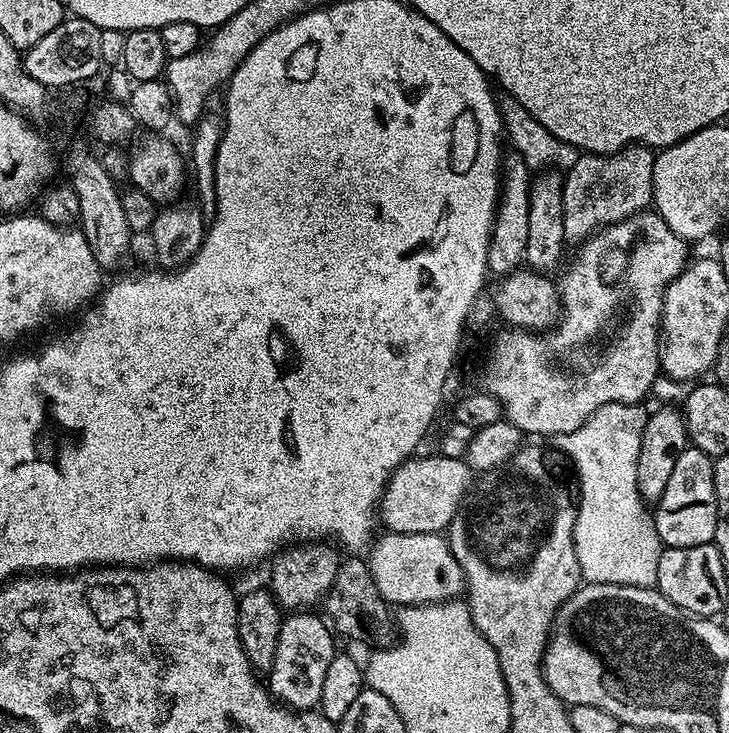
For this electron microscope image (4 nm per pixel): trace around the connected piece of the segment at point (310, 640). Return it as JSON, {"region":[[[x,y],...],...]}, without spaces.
{"region":[[[296,610],[281,619],[274,662],[266,673],[268,691],[280,704],[292,710],[312,710],[319,705],[326,669],[338,655],[329,621],[316,614],[312,610]]]}

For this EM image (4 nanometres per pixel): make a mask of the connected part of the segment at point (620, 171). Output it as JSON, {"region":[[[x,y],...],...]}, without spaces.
{"region":[[[634,144],[609,156],[593,152],[580,154],[574,166],[563,173],[564,239],[583,242],[607,224],[630,218],[635,212],[645,211],[653,203],[652,179],[655,155],[653,149]]]}

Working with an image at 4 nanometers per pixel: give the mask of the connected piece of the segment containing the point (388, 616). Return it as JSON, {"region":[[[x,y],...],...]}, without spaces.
{"region":[[[345,559],[341,563],[336,575],[336,586],[324,597],[322,608],[325,608],[323,611],[331,627],[339,635],[341,632],[352,640],[365,640],[366,643],[373,644],[371,647],[376,650],[391,648],[397,643],[398,624],[393,609],[384,601],[382,594],[378,594],[378,586],[374,586],[374,578],[363,559]]]}

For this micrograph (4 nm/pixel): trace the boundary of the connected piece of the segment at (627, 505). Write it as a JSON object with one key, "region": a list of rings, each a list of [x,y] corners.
{"region":[[[643,403],[607,404],[590,414],[578,430],[554,440],[572,459],[580,479],[574,554],[578,554],[581,577],[590,584],[651,588],[658,578],[660,535],[638,490],[638,446],[642,446],[642,430],[649,418],[644,407]]]}

